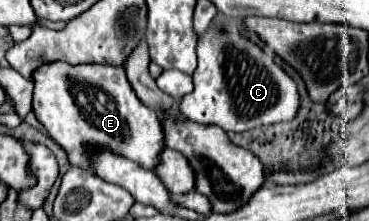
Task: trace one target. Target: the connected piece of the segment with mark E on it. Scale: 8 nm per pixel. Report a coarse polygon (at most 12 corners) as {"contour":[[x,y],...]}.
{"contour":[[48,63],[34,113],[92,171],[88,147],[154,171],[164,127],[122,67]]}

